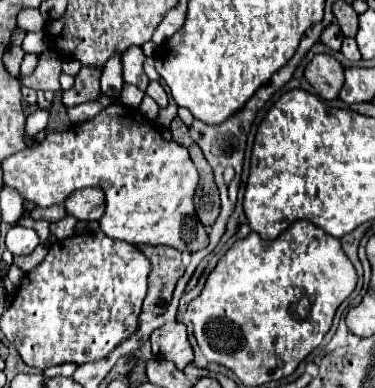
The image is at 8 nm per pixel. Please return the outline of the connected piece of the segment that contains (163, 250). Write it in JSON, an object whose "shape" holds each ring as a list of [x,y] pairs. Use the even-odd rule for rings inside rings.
{"shape":[[[137,246],[145,258],[151,262],[149,274],[149,290],[143,302],[143,310],[151,310],[157,316],[163,314],[171,302],[171,294],[175,282],[181,278],[185,266],[179,250],[171,250],[169,246]]]}

